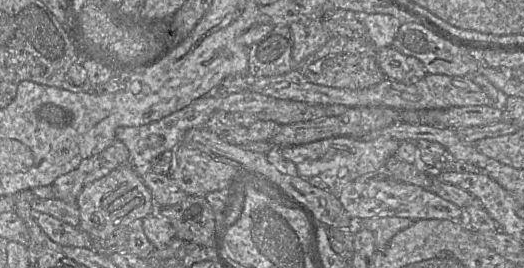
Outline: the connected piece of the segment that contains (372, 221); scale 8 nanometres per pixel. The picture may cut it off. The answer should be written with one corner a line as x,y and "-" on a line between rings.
401,217
365,218
356,220
351,230
353,234
355,229
371,231
375,237
375,251
381,251
386,248
394,235
409,227
412,222
411,219

